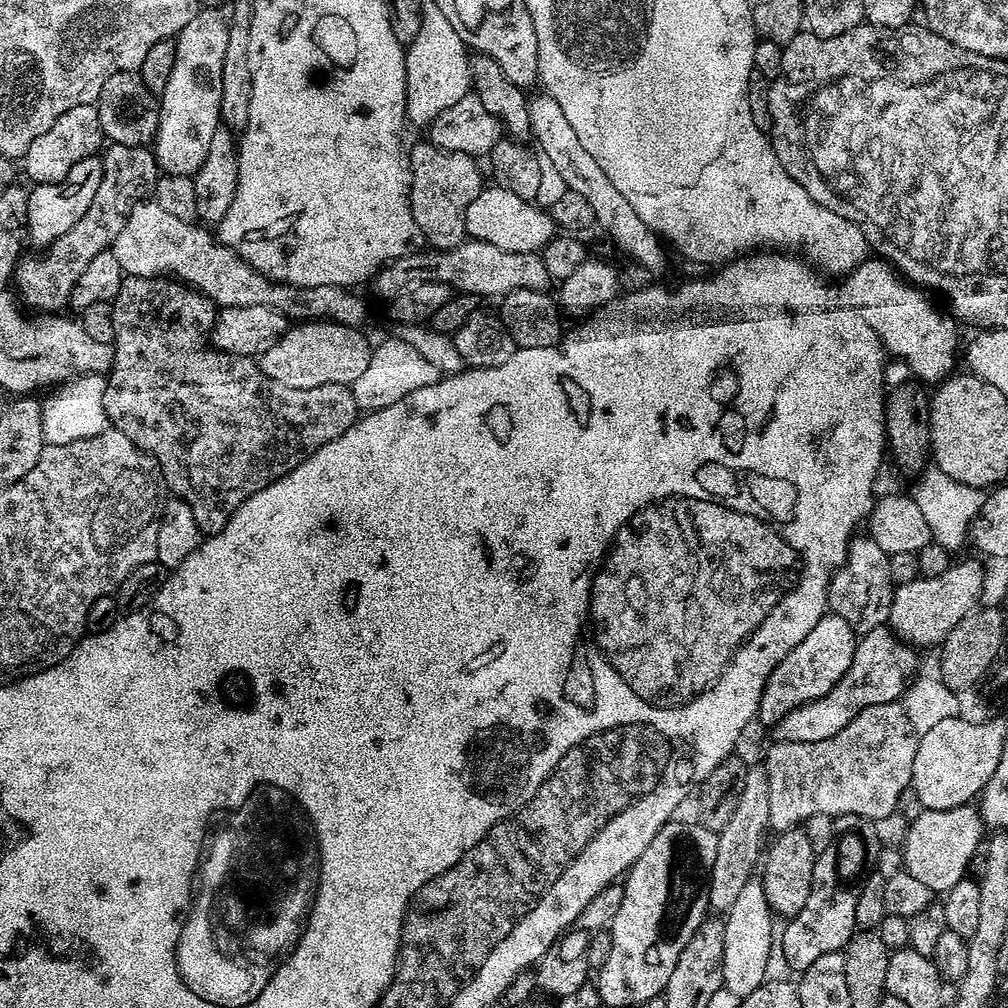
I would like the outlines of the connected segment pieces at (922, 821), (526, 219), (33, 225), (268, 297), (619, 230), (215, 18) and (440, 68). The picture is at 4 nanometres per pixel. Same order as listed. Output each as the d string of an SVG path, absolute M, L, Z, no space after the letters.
M964 805L946 811L930 811L923 809L918 814L920 815L915 818L906 834L905 844L902 844L905 869L910 876L920 882L926 882L927 885L933 888L939 888L940 886L942 890L949 890L965 877L967 873L965 870L971 862L980 842L980 828L982 829L982 822L979 811L971 805Z
M497 184L483 187L478 196L467 207L466 234L475 240L488 241L504 251L518 252L521 255L541 251L556 234L556 224L551 215L544 209L534 206L535 203L523 200L520 195L506 190Z
M99 155L86 158L70 170L70 174L62 182L53 184L36 184L28 193L28 227L26 236L41 246L53 244L57 238L66 234L86 210L94 202L98 194L98 186L102 186L102 174L104 173L104 162Z
M149 198L134 205L128 217L124 219L122 234L112 243L111 252L118 258L118 266L129 276L146 276L157 278L175 278L190 288L204 294L209 301L217 300L217 305L233 308L234 306L254 306L258 304L271 304L272 307L281 310L289 310L295 304L306 307L310 302L330 302L330 296L336 296L336 292L330 294L330 290L318 290L317 288L301 289L293 288L290 284L278 284L266 279L261 272L255 272L238 253L225 244L219 243L215 235L212 236L206 229L200 228L192 232L193 225L181 218L176 218L167 210L162 210L155 199Z
M549 93L535 96L529 101L528 116L531 118L533 137L536 136L547 163L556 170L565 183L564 186L578 192L590 203L594 220L612 236L618 247L630 256L638 265L652 274L662 274L668 266L668 256L661 237L638 217L630 202L614 187L598 162L591 158L590 152L582 146L578 134L567 121L564 111L556 99Z
M200 10L175 37L176 58L174 70L170 72L170 82L166 82L166 90L159 93L160 121L154 141L156 163L161 173L195 177L207 160L207 154L217 139L216 131L221 131L222 121L222 70L226 62L226 44L230 42L230 20L220 10Z
M424 2L421 6L421 29L404 54L406 82L408 83L407 119L416 124L431 125L458 98L469 95L472 83L472 66L469 49L460 35L450 26L450 22L438 10L434 2Z

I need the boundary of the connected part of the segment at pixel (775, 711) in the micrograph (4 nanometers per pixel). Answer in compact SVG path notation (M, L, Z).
M835 614L824 615L816 623L814 630L806 634L803 642L790 649L776 663L776 667L767 673L760 690L759 713L766 718L778 718L794 708L800 708L801 705L826 695L846 674L856 642L857 637L846 618Z

